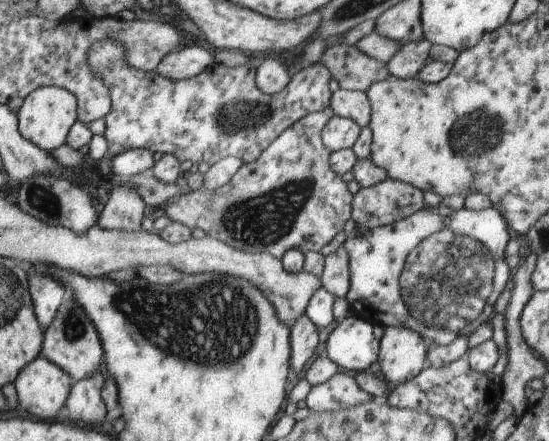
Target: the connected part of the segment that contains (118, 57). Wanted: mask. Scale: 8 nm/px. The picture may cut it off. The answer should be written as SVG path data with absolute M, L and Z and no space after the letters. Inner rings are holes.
M118 41L94 43L88 51L92 75L102 79L110 91L112 105L105 117L107 157L130 149L149 149L170 154L180 162L214 163L223 157L239 157L244 163L256 161L282 131L296 121L324 111L330 101L332 74L322 63L304 66L290 77L280 93L265 94L255 82L254 59L237 67L213 63L194 77L170 81L157 71L136 71L126 64L124 47Z

